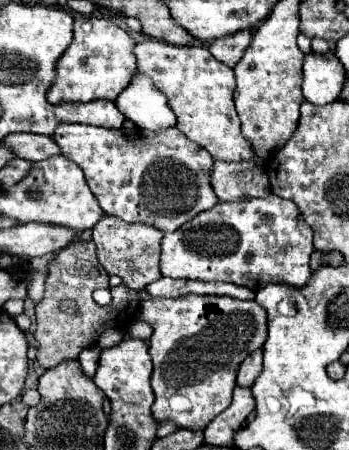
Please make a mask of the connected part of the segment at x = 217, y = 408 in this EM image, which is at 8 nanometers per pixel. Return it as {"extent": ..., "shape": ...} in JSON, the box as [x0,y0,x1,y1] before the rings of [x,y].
{"extent":[139,296,267,432],"shape":[[[185,296],[185,298],[149,298],[141,302],[139,320],[145,320],[147,324],[151,324],[153,328],[153,336],[149,338],[149,354],[153,358],[153,392],[155,392],[155,404],[153,404],[153,418],[157,422],[173,422],[183,430],[193,430],[193,432],[203,432],[205,426],[217,416],[221,414],[229,404],[231,404],[231,394],[235,388],[235,376],[237,376],[237,368],[239,364],[255,350],[261,348],[265,344],[267,338],[267,314],[265,310],[255,302],[255,300],[235,300],[235,298],[227,298],[227,296]]]}

